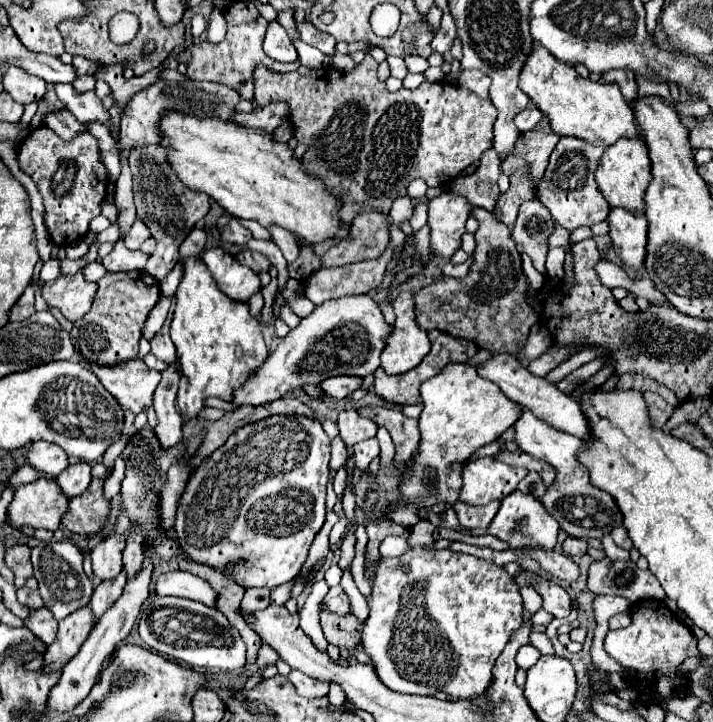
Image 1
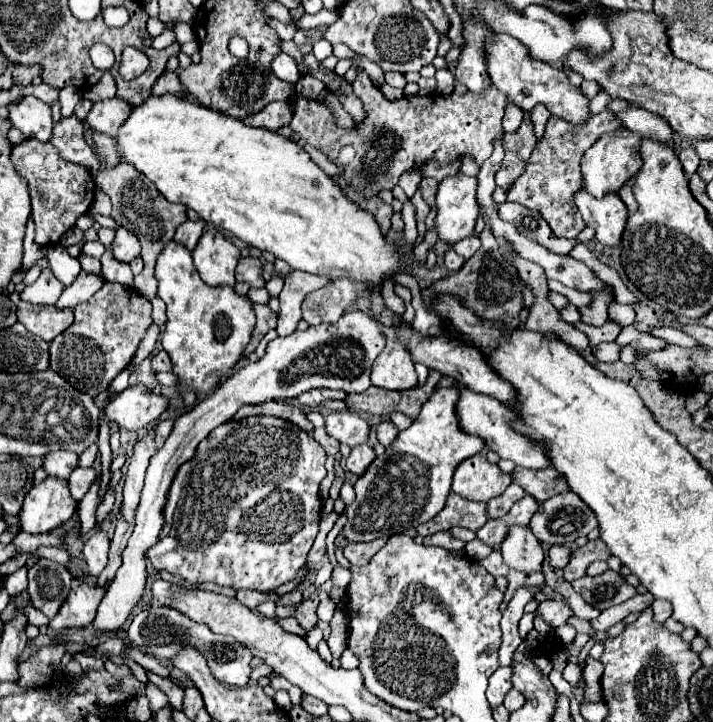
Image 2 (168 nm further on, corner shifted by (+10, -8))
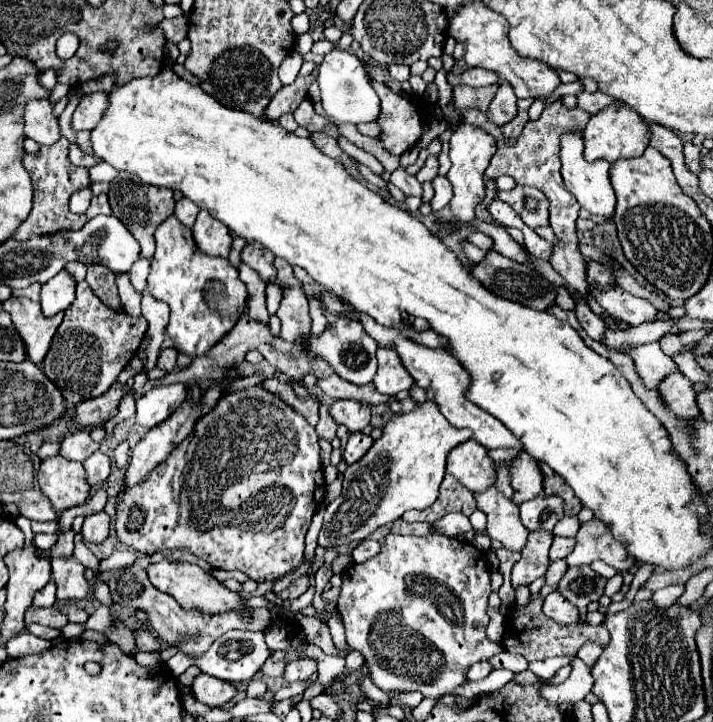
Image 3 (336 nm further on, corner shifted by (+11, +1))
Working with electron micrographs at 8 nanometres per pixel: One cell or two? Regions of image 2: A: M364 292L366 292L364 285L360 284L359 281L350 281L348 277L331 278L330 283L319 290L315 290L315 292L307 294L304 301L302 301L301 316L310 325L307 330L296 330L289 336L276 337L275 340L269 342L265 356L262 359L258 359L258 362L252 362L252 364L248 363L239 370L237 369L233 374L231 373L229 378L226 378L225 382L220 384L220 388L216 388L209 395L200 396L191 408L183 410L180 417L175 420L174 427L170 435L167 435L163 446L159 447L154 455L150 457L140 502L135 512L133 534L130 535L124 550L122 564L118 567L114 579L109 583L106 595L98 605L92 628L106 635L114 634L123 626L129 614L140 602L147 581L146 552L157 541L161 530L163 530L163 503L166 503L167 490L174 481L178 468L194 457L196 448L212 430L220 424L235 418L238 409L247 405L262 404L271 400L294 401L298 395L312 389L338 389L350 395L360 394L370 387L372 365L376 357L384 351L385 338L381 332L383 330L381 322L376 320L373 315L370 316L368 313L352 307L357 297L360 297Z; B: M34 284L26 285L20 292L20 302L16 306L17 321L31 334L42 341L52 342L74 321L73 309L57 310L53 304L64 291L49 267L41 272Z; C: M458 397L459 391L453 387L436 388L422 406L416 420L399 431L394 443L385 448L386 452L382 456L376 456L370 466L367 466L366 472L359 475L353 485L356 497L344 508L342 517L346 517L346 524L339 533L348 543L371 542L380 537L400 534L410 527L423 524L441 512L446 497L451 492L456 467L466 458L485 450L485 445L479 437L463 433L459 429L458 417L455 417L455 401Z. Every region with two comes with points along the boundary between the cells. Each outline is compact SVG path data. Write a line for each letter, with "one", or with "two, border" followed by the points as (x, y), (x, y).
A: two, border (352, 307), (349, 307), (333, 323), (325, 322), (310, 326)
B: two, border (22, 301), (35, 305), (52, 305)
C: one

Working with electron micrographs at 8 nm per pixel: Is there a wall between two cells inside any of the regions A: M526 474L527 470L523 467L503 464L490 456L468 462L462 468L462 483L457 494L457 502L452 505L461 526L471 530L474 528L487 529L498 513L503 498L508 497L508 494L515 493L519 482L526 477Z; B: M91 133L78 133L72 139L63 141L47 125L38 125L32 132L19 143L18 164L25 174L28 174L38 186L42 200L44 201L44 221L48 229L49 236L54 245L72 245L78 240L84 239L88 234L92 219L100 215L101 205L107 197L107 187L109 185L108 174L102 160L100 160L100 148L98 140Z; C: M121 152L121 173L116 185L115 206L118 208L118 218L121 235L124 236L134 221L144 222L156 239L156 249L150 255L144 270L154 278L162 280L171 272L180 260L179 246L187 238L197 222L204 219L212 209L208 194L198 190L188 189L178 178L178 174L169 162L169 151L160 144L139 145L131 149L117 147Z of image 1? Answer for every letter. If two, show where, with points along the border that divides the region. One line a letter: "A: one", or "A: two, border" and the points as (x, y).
A: two, border (501, 500), (495, 499), (483, 505), (471, 505), (464, 501), (457, 501)
B: one
C: two, border (129, 149), (126, 160), (132, 177), (132, 201), (137, 218)

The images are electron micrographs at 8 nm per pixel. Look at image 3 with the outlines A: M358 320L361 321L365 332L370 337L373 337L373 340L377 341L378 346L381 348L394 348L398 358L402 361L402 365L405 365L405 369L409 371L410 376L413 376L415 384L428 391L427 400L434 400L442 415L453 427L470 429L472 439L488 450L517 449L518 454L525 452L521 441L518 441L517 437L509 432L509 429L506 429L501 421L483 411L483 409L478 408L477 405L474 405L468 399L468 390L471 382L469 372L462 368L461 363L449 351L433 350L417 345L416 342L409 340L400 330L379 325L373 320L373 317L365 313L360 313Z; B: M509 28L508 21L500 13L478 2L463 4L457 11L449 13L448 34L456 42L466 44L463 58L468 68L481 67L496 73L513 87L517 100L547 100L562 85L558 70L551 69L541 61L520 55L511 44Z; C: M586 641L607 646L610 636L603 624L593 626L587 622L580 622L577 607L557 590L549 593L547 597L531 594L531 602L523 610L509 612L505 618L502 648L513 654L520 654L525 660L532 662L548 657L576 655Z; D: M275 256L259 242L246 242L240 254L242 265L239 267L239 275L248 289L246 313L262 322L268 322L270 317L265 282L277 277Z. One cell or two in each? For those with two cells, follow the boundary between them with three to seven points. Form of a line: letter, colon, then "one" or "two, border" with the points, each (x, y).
A: one
B: one
C: two, border (544, 597), (541, 610), (547, 616), (562, 624), (580, 623)
D: two, border (242, 264), (248, 265), (264, 282)

